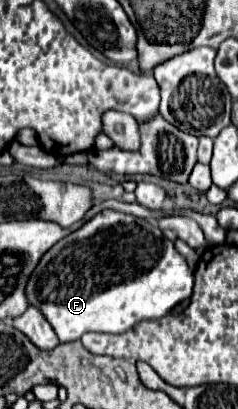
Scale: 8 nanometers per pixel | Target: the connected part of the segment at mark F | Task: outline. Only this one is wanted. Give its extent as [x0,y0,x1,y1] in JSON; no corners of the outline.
[27,210,193,342]

